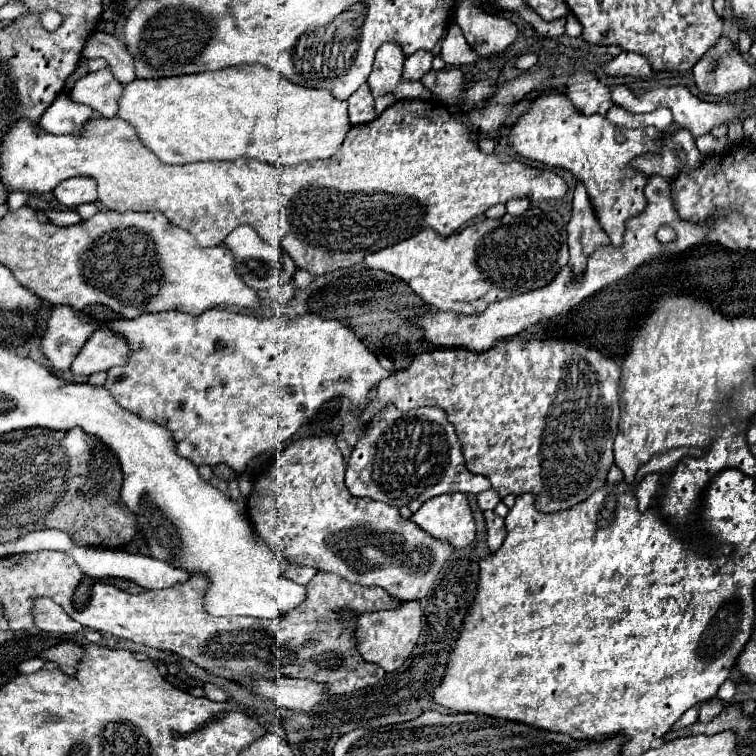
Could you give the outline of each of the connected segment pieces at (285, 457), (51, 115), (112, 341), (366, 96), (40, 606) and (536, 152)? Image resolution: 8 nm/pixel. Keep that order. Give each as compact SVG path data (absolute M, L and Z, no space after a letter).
M314 436L292 442L278 456L274 468L256 480L252 492L248 494L248 514L258 536L276 554L290 558L292 564L334 572L360 586L380 586L402 602L422 600L454 548L448 542L432 538L412 520L404 520L398 508L348 494L348 488L344 486L344 472L344 458L332 436Z
M60 94L40 118L40 126L52 134L80 134L92 114L90 106L76 104L66 94Z
M96 330L82 346L70 370L80 376L90 376L96 372L106 372L114 366L124 366L128 358L130 348L122 336L110 330Z
M367 83L362 84L360 90L356 90L348 98L348 114L350 114L350 122L354 126L372 122L374 118L378 117L374 110L374 98Z
M40 598L36 600L34 606L34 620L36 626L46 630L46 632L58 632L58 634L76 634L82 632L84 628L72 620L56 602L50 598Z
M546 90L512 124L508 144L516 154L528 160L572 172L574 178L586 186L598 224L610 236L612 246L618 248L624 242L622 236L626 230L626 220L638 216L646 208L644 186L648 184L648 178L640 170L632 168L630 162L648 152L660 154L664 136L658 130L652 130L652 126L620 130L598 114L584 116L570 102L570 98L566 98L566 94L558 90Z

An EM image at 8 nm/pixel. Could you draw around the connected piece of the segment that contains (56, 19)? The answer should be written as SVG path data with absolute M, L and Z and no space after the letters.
M46 10L40 14L40 22L44 24L46 30L56 30L60 24L62 24L62 14L56 12L56 10Z

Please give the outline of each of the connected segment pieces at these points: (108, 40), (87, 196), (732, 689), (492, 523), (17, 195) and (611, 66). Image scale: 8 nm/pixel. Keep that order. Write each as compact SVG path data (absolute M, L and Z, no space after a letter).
M94 32L92 36L86 38L84 58L104 58L120 84L128 84L136 78L134 60L128 48L118 38L106 32Z
M94 178L64 180L64 182L60 182L60 186L56 186L54 196L62 206L68 206L68 208L76 208L84 202L96 202L96 198L98 198L96 180Z
M727 679L719 688L716 699L722 702L729 702L736 693L736 685L730 679Z
M486 510L486 512L484 512L484 520L486 520L486 536L488 536L486 540L488 540L488 548L490 548L492 552L496 552L496 550L502 546L504 538L506 538L504 518L496 516L492 510Z
M22 190L10 192L10 196L8 196L8 210L18 210L18 208L22 208L24 204L28 204L28 198L30 198L28 192L22 192Z
M622 52L620 56L616 56L614 60L604 64L604 72L610 76L642 76L644 78L644 76L652 74L654 70L642 54Z

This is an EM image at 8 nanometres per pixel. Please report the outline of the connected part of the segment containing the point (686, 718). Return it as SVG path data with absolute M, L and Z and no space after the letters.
M697 704L692 708L688 709L679 720L677 720L672 726L672 730L679 730L692 725L697 722L699 716L699 709L702 704Z

